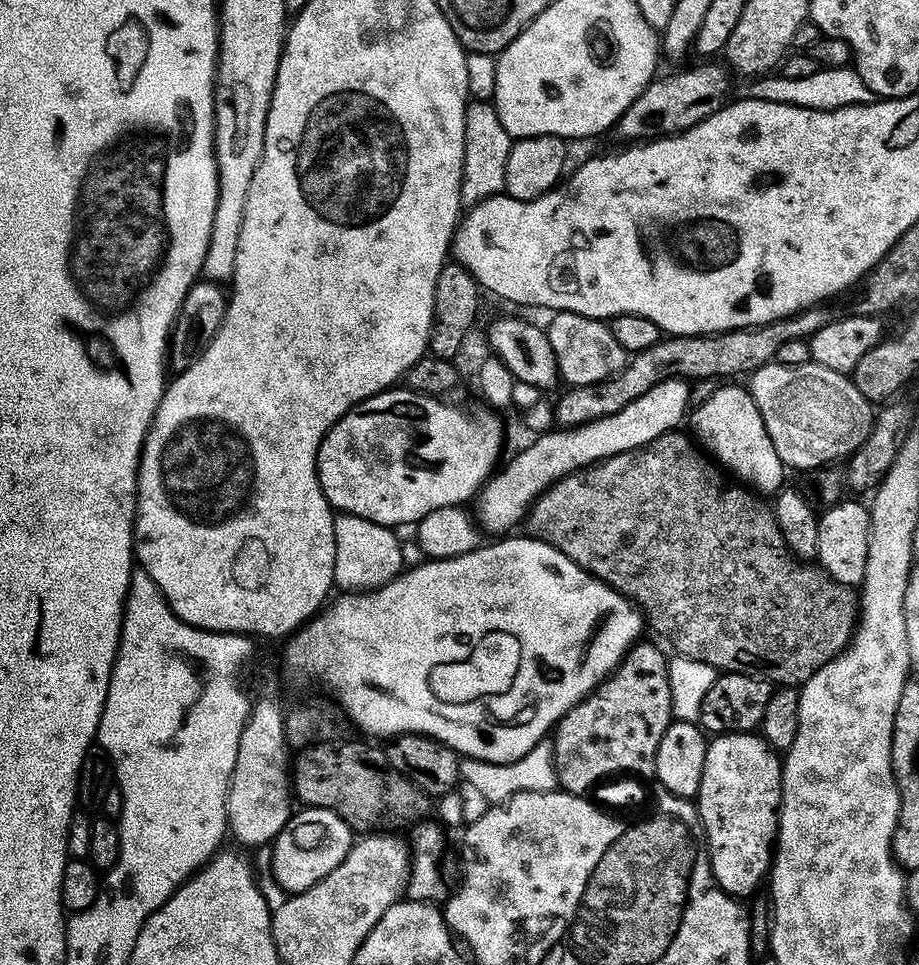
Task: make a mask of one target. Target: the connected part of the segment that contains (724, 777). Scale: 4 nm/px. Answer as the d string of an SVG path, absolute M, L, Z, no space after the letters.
M725 732L708 740L702 782L694 803L704 824L712 877L727 896L757 895L754 881L732 880L732 868L740 872L760 872L763 868L765 871L774 859L781 779L781 757L763 736L751 732Z

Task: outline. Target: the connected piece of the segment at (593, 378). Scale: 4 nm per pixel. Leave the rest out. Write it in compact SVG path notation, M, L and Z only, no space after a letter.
M566 311L558 312L553 315L546 331L557 360L559 379L564 384L599 384L623 371L625 367L625 350L618 346L618 338L614 338L611 327L603 319L583 317L582 314Z

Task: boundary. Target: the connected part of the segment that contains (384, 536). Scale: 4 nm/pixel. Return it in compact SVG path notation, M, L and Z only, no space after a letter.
M341 512L334 519L334 584L337 589L345 593L371 592L380 588L399 576L405 567L402 550L400 549L401 537L396 537L391 527L370 522L365 516L356 516L353 512Z

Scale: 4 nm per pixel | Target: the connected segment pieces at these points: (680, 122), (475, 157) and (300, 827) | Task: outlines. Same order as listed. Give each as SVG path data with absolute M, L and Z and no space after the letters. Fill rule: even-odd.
M696 62L693 68L682 72L672 72L669 76L657 75L630 102L630 106L614 125L614 132L624 142L644 142L661 134L679 134L692 128L708 116L714 115L718 109L729 103L728 91L732 88L732 80L728 77L729 69L720 62Z
M488 102L469 103L464 119L464 165L460 183L460 203L471 206L504 192L506 162L510 158L514 139L502 126L495 107Z
M309 808L297 811L289 820L288 825L276 835L270 848L272 857L271 872L284 891L289 894L305 892L314 886L332 870L352 849L354 833L348 824L325 808ZM304 811L304 812L300 812Z

